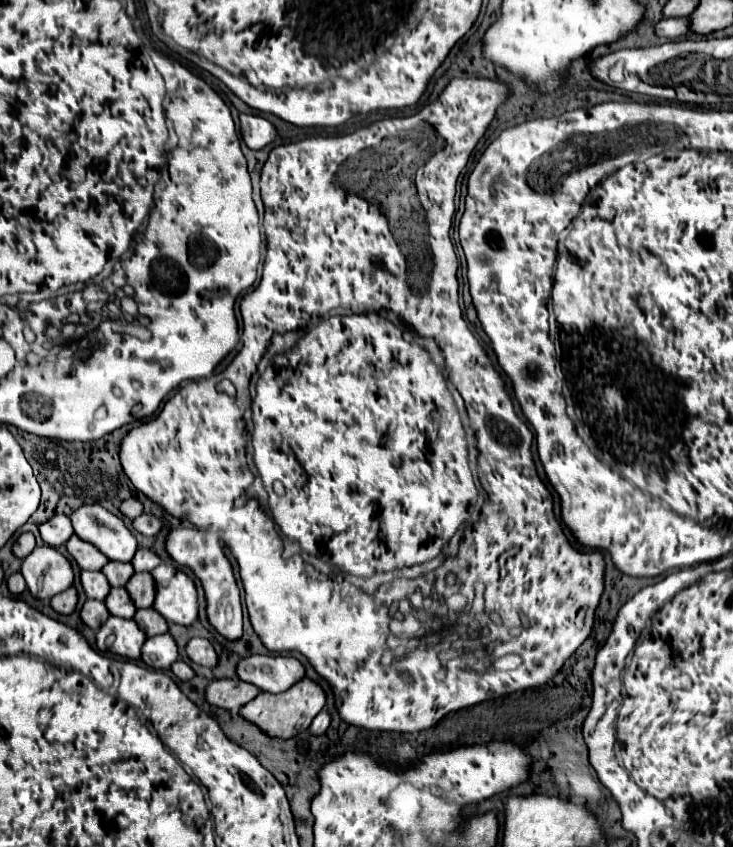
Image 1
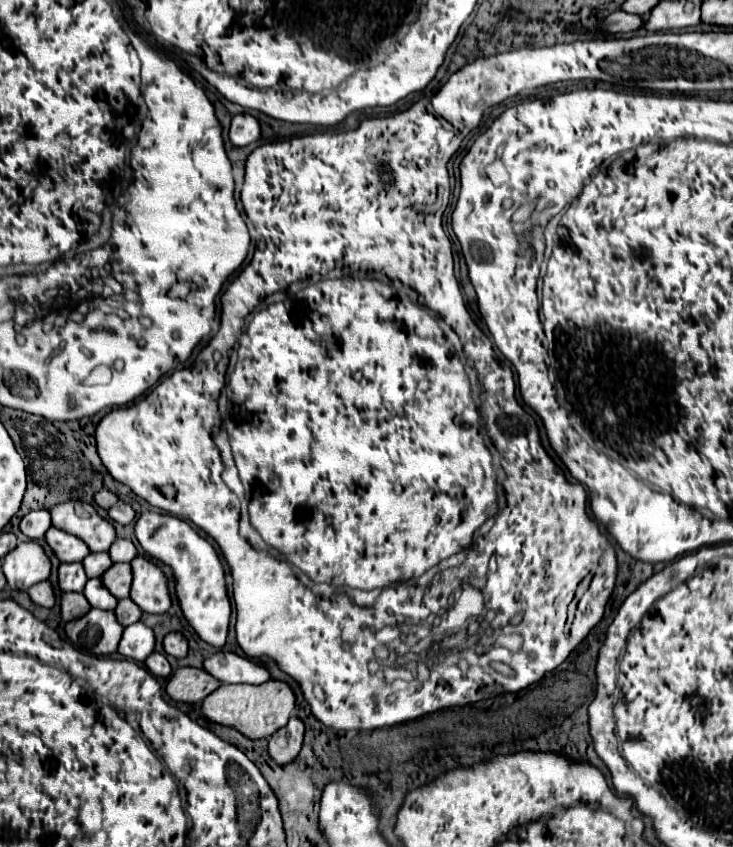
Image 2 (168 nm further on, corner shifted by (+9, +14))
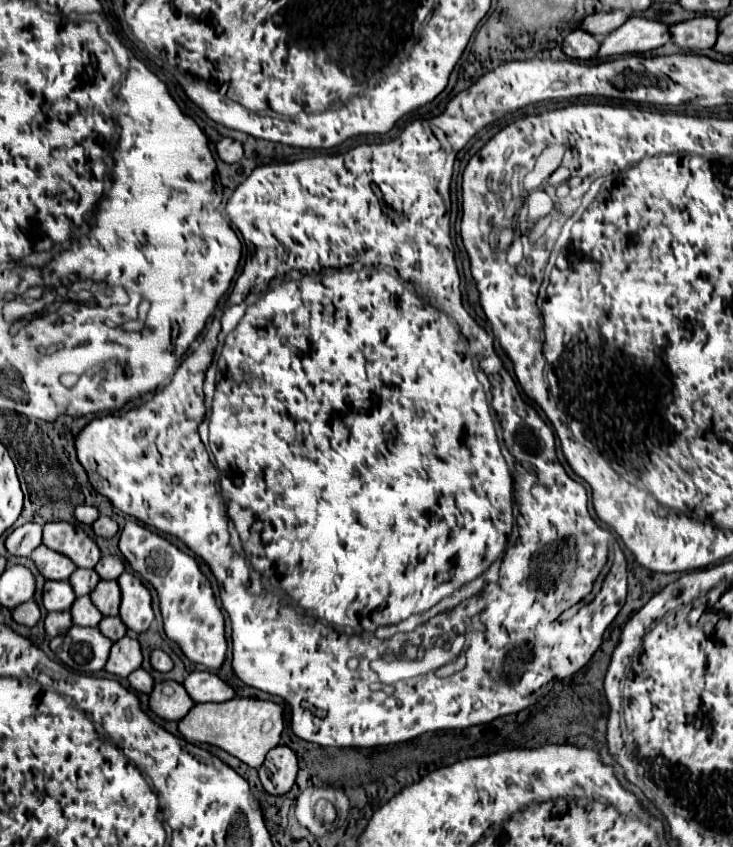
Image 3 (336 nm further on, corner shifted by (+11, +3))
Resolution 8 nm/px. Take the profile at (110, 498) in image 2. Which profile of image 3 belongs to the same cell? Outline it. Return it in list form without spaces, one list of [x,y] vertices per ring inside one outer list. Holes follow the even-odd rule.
[[[80,505],[80,507],[76,507],[74,517],[76,517],[80,523],[92,525],[92,523],[100,517],[100,511],[98,511],[96,507],[92,507],[92,505]]]

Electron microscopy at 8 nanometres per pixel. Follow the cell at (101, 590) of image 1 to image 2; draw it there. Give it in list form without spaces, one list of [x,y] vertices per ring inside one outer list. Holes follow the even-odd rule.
[[[80,562],[60,564],[58,568],[58,586],[62,592],[82,592],[86,584],[86,572]]]

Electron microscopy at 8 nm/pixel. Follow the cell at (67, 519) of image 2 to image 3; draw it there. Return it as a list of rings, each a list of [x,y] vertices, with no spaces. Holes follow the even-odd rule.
[[[68,521],[46,523],[42,543],[70,557],[76,563],[76,567],[96,567],[96,563],[100,561],[100,549],[96,541],[76,523]]]

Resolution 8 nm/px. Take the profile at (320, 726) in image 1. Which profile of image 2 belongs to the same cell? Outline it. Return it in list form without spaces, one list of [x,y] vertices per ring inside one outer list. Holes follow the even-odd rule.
[[[296,716],[290,718],[290,722],[276,730],[270,738],[268,738],[268,750],[270,750],[270,758],[282,766],[282,764],[290,764],[290,760],[294,760],[300,754],[302,748],[302,738],[304,738],[304,722]]]

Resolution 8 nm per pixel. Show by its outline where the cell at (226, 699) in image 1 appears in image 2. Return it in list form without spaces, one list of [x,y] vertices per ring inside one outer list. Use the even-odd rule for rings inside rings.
[[[178,668],[168,678],[166,694],[174,702],[198,704],[218,686],[220,682],[212,678],[208,672],[202,672],[202,668]]]

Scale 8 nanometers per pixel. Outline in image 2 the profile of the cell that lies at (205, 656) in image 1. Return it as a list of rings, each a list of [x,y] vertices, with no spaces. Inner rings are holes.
[[[170,632],[164,638],[164,652],[174,658],[184,658],[188,652],[188,644],[180,632]]]

